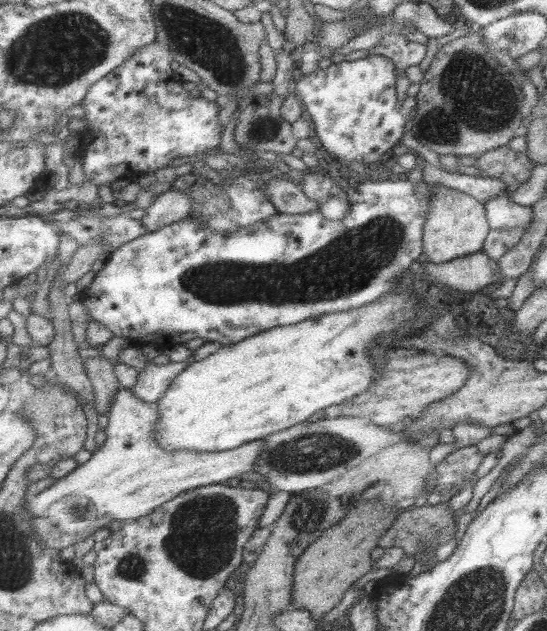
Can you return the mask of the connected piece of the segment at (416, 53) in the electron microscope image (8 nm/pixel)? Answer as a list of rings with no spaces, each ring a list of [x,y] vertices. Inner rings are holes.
[[[391,34],[385,36],[377,46],[369,49],[370,55],[382,55],[395,62],[396,73],[406,72],[411,66],[417,66],[427,56],[427,46],[407,40],[405,35]]]

